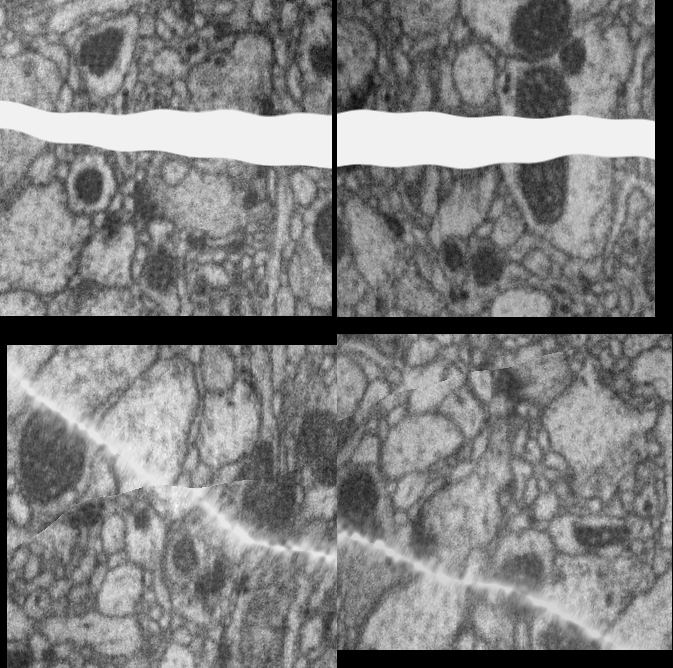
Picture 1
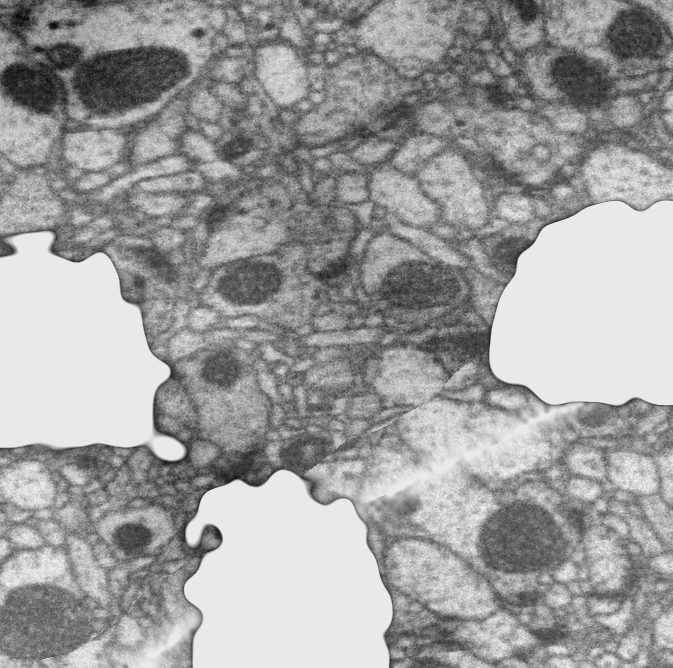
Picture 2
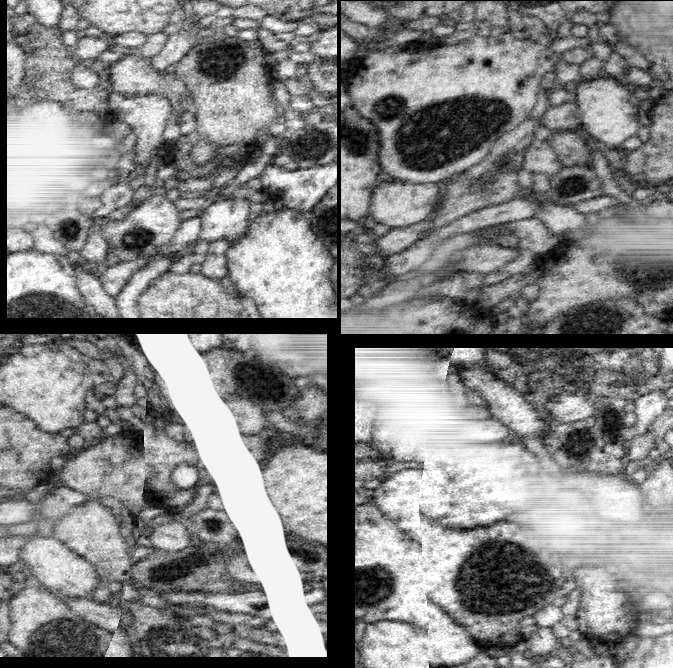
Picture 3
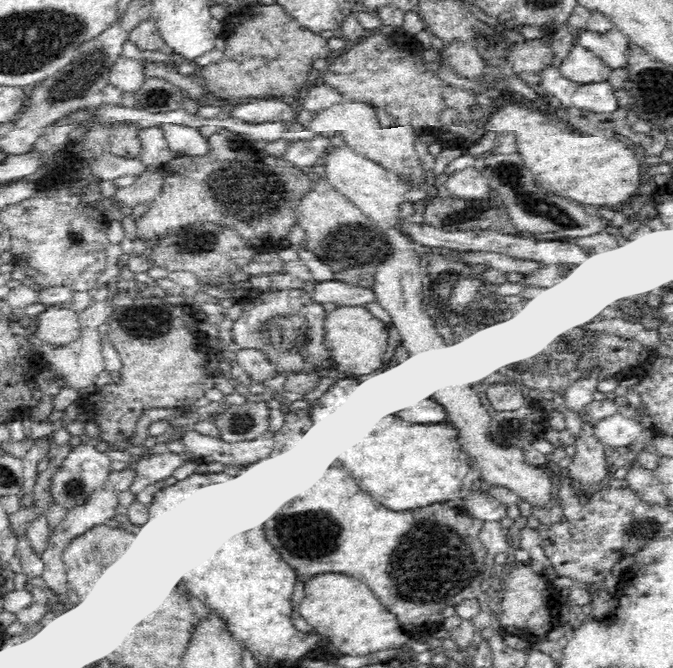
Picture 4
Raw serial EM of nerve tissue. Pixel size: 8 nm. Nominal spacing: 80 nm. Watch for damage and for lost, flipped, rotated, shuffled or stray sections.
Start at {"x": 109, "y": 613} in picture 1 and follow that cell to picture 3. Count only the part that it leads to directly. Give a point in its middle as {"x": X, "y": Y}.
{"x": 617, "y": 500}

